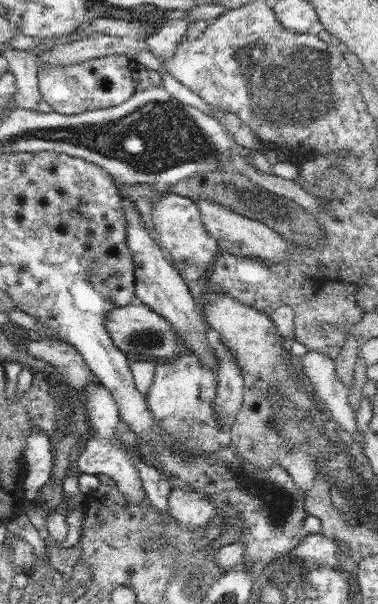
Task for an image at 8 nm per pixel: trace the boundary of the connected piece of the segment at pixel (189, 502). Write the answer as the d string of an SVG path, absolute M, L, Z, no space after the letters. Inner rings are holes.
M182 487L172 488L167 500L168 513L182 529L196 531L218 514L214 498Z

